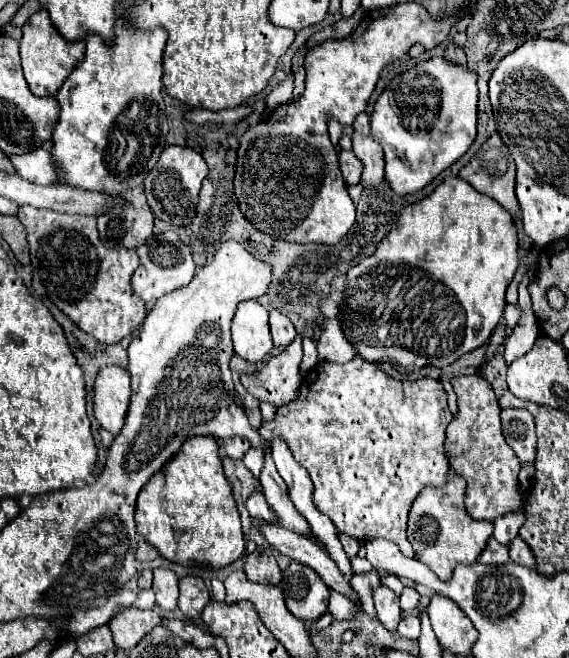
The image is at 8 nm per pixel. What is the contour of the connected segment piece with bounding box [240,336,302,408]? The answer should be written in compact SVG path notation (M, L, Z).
M298 336L286 350L274 356L268 364L264 364L260 374L242 376L242 386L260 402L268 402L272 406L284 406L298 396L300 388L300 372L298 366L302 362L302 338Z

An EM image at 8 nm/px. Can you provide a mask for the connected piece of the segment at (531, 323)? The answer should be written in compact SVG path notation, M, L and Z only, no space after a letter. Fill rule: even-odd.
M524 276L522 284L520 284L520 300L518 300L518 304L524 310L524 314L522 314L522 320L518 322L518 326L506 338L504 358L506 358L507 365L516 360L518 356L526 354L530 350L530 346L536 342L536 338L538 338L538 322L536 322L536 316L534 316L534 312L530 308L528 276Z

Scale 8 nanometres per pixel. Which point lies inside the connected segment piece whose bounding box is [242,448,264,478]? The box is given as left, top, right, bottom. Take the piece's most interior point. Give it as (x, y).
(253, 461)

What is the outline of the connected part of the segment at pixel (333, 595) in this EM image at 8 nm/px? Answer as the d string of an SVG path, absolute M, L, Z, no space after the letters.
M330 590L330 602L328 602L328 612L334 616L334 620L354 620L358 614L358 606L352 604L352 600L336 590Z

